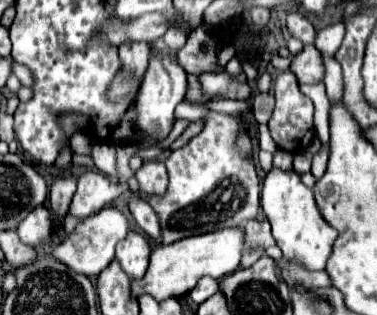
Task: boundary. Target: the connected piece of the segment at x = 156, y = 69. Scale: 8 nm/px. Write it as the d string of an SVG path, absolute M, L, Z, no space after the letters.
M182 32L176 34L166 34L164 38L156 40L150 44L152 58L148 62L146 74L144 74L144 82L140 88L140 102L138 102L138 112L140 112L140 122L146 128L152 128L152 132L156 132L156 136L160 136L160 140L164 140L168 136L168 132L172 130L174 124L174 108L186 98L186 72L178 62L178 50L186 44L186 38L182 36Z

